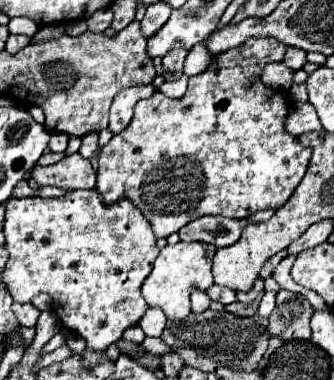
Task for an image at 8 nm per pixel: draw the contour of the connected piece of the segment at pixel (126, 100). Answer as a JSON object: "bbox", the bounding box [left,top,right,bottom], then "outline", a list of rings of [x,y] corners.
{"bbox":[110,84,154,134],"outline":[[[146,84],[146,86],[132,86],[128,90],[122,90],[114,102],[112,102],[112,108],[110,108],[110,132],[112,134],[118,134],[122,132],[130,120],[132,120],[132,110],[134,110],[134,104],[142,98],[150,98],[154,94],[154,86],[152,84]]]}

